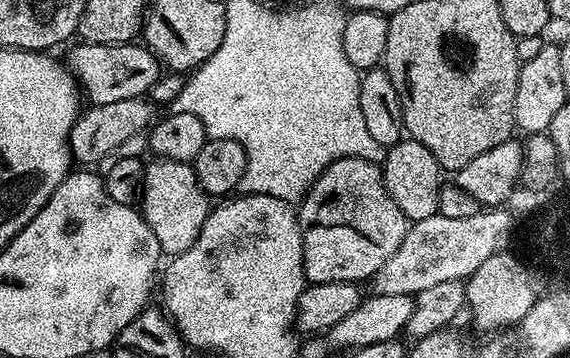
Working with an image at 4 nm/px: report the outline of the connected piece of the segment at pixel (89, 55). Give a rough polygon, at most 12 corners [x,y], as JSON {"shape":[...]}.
{"shape":[[81,42],[67,65],[94,106],[148,95],[163,73],[144,44]]}

